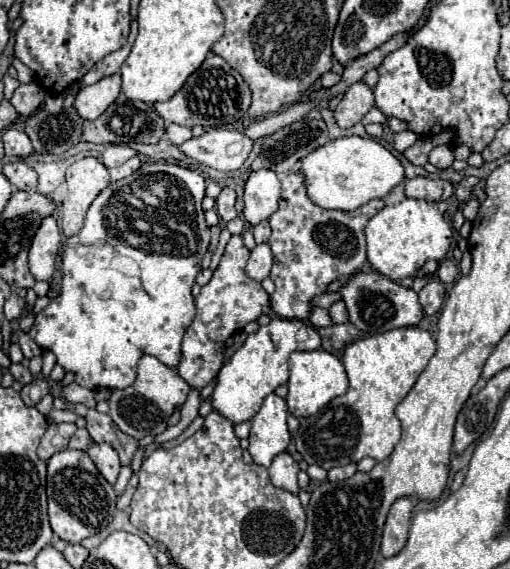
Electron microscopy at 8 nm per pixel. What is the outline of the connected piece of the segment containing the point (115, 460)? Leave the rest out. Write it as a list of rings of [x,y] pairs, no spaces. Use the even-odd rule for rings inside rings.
[[[93,444],[87,452],[89,452],[91,460],[95,462],[97,470],[101,472],[101,476],[103,476],[109,484],[115,484],[117,474],[119,474],[119,470],[121,470],[117,450],[115,450],[113,446],[109,446],[109,444]]]

